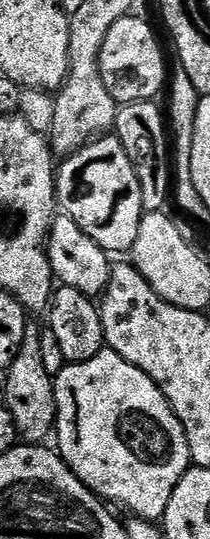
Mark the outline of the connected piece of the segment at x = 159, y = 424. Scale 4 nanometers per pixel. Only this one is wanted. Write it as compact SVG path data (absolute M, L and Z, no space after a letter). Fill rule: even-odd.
M103 350L100 354L96 354L96 358L88 358L88 362L67 364L66 367L62 368L60 374L54 377L54 397L58 407L58 419L56 421L58 445L56 445L56 451L61 456L62 461L76 474L76 478L80 478L80 482L84 482L95 496L109 502L111 505L119 504L120 507L127 508L130 514L133 514L137 519L151 522L161 521L166 515L168 502L172 498L180 478L185 472L190 471L192 461L190 459L190 443L186 437L184 426L180 422L180 418L176 418L176 414L166 400L165 394L158 389L157 382L152 378L148 378L148 374L144 374L144 370L132 366L132 362L120 358L120 354Z

